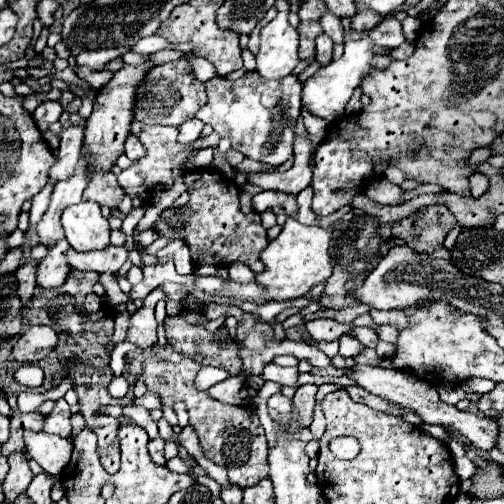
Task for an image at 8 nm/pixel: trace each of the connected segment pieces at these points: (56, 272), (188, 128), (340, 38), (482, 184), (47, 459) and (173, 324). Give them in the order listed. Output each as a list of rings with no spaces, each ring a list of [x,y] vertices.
[[[60,240],[58,244],[50,246],[50,254],[46,258],[42,258],[38,272],[36,272],[36,286],[44,288],[44,290],[52,290],[64,284],[68,272],[70,272],[70,264],[64,256],[64,252],[70,248],[70,244],[66,240]]]
[[[192,118],[192,120],[186,120],[180,128],[178,128],[178,140],[182,142],[182,144],[190,144],[190,142],[194,142],[196,138],[200,138],[200,132],[202,132],[202,128],[204,128],[204,124],[198,120],[198,118]]]
[[[326,12],[326,14],[322,16],[320,24],[322,24],[324,32],[326,32],[326,34],[332,38],[332,42],[336,42],[336,44],[346,44],[348,40],[360,40],[360,38],[362,38],[362,34],[356,32],[356,30],[344,32],[340,20],[338,20],[334,14],[330,14],[330,12]]]
[[[475,172],[469,178],[470,183],[470,192],[473,194],[474,197],[480,197],[484,194],[489,188],[489,181],[488,178],[479,172]]]
[[[24,432],[26,454],[30,454],[44,472],[58,476],[72,456],[72,442],[62,436],[52,436],[46,432]]]
[[[168,316],[164,330],[168,344],[172,344],[176,352],[200,360],[200,364],[224,368],[230,376],[242,374],[242,358],[238,346],[230,338],[226,340],[226,346],[220,346],[216,334],[198,324],[188,324],[182,316]]]

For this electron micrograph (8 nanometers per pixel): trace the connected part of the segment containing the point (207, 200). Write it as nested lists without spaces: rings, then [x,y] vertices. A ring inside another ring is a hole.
[[[210,170],[196,172],[196,178],[188,174],[184,178],[184,184],[190,192],[188,204],[182,208],[164,210],[152,230],[156,230],[160,236],[170,236],[170,216],[178,216],[180,220],[184,220],[180,234],[190,250],[190,258],[196,268],[202,264],[230,266],[232,262],[242,262],[254,272],[262,272],[264,264],[260,262],[260,252],[268,246],[268,236],[260,224],[260,214],[240,212],[238,184],[230,178],[220,176],[220,172]]]

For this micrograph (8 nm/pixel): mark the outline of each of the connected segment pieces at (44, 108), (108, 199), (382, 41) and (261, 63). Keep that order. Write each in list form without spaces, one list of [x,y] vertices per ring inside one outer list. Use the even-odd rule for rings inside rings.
[[[45,101],[36,108],[34,112],[34,120],[36,122],[46,122],[46,124],[52,124],[52,122],[58,122],[61,114],[62,107],[57,101]]]
[[[94,174],[88,182],[88,188],[84,190],[84,200],[98,202],[106,208],[116,208],[124,196],[124,190],[120,188],[116,174]]]
[[[386,16],[380,24],[376,24],[376,28],[368,30],[366,34],[376,46],[382,46],[382,48],[396,48],[404,42],[400,20],[394,16]]]
[[[278,12],[260,36],[256,72],[264,78],[288,76],[298,64],[298,32],[290,26],[288,12]]]

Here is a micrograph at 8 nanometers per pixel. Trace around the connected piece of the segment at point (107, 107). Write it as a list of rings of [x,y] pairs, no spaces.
[[[150,62],[140,64],[140,66],[124,66],[98,92],[98,96],[94,100],[94,112],[86,118],[86,128],[84,128],[84,152],[88,152],[88,164],[92,164],[92,172],[96,172],[96,170],[110,172],[110,168],[116,164],[118,156],[124,152],[124,140],[130,136],[134,94],[148,68],[152,68]]]

